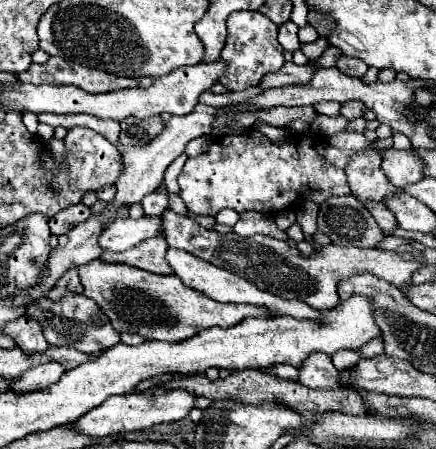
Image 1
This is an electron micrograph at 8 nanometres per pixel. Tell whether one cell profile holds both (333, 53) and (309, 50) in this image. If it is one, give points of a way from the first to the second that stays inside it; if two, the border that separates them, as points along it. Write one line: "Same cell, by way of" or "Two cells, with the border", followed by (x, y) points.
Two cells, with the border (316, 62), (317, 60), (319, 60), (319, 58), (321, 58), (321, 56), (323, 56), (323, 54), (327, 51), (327, 48), (330, 45)

